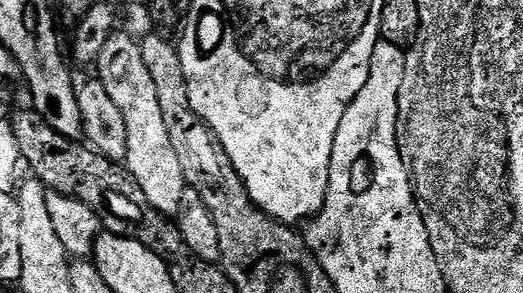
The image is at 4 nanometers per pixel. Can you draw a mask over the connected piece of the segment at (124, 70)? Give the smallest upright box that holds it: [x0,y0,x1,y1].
[96,32,188,216]

